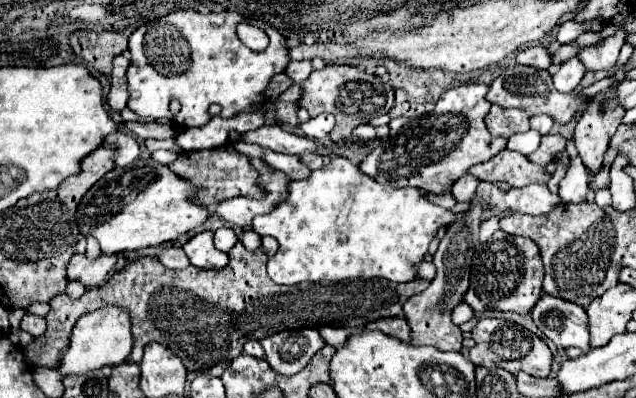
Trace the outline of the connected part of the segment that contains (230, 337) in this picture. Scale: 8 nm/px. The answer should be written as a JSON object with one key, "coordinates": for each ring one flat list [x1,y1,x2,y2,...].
{"coordinates":[[241,241,229,251,229,263,227,263,223,269,213,269,213,271,205,271,205,269,199,269,199,267,193,267,193,265,189,265,189,267,185,267,185,269,177,269,177,271,173,271,173,269,163,267,163,265,159,263,157,257,141,257,141,259,137,259,137,261,125,265,125,269,121,269,119,273,115,273,115,275,113,275,111,279,107,279,103,285,89,287,79,299,69,299,67,293,55,295,55,297,49,301,51,309,49,309,49,313,47,313,47,331,45,331,41,337,35,337,33,343,29,343,29,345,23,349,23,355,25,355,27,363,33,365,33,367,41,367,41,365,51,367,51,369,53,369,53,367,59,367,59,363,61,363,61,359,63,359,63,355,65,355,65,351,67,351,67,347,69,347,71,329,73,329,75,321,77,321,81,315,85,315,85,313,89,313,89,311,95,311,95,309,99,309,99,307,103,307,103,305,123,305,123,307,129,307,129,311,131,311,133,331,135,331,135,347,133,347,133,351,131,351,127,363,139,363,139,361,141,361,141,355,143,355,143,347,145,347,149,341,159,341,161,345,169,347,171,351,175,351,175,355,181,357,181,361,183,361,183,365,187,367,187,371,197,373,197,371,207,371,209,367,213,367,213,365,217,365,217,363,221,363,221,361,231,361,231,359,235,359,239,353,243,353,243,343,245,343,245,341,249,341,249,339,257,339,257,341,259,341,259,339,265,339,267,335,279,333,279,331,285,331,285,329,289,329,289,331,291,331,291,329,299,329,299,327,317,327,317,329,319,329,319,327,325,327,325,325,329,325,329,327,353,329,353,327,365,327,367,323,377,321,377,319,383,319,383,317,399,317,399,315,403,313,403,303,405,303,411,295,417,295,417,293,421,293,421,291,425,291,425,289,429,287,429,281,427,281,427,279,415,279,415,281,411,281,411,283,391,283,391,281,387,281,387,279,369,279,369,281,343,281,343,283,299,283,299,285,295,285,295,287,283,287,283,285,277,285,277,283,273,283,273,281,269,279,269,275,267,275,267,271,265,271,265,265,267,265,267,253,265,253,265,249,259,247,257,251,247,251,247,249,243,247]]}

